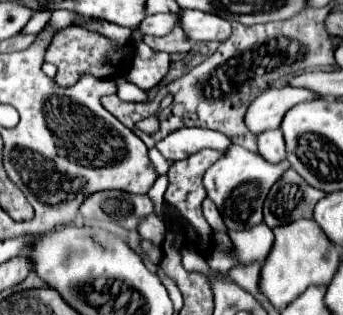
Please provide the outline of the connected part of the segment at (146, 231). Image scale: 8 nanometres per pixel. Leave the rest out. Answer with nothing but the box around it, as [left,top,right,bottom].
[139,215,167,245]

